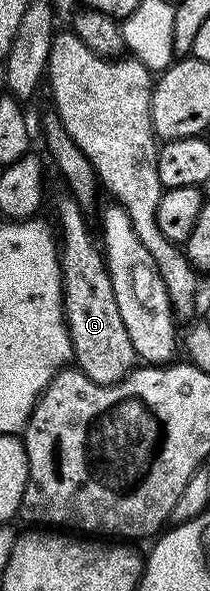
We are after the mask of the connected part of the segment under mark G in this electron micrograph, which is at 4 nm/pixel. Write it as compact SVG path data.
M62 196L57 204L55 228L59 233L61 289L65 295L65 324L69 328L73 360L76 367L93 382L117 384L133 371L139 359L123 324L122 315L119 314L102 249L95 236L93 241L89 233L86 213L72 196Z

